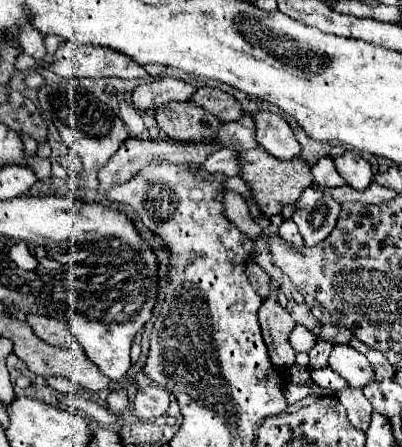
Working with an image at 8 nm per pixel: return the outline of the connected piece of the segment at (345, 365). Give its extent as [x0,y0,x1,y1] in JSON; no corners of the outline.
[328,345,374,389]

